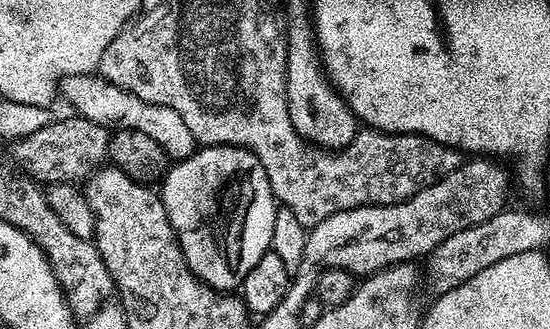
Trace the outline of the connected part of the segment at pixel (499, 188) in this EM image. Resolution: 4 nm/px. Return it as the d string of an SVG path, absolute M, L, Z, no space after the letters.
M476 157L464 162L448 176L444 176L438 183L432 184L428 188L415 193L408 200L400 201L401 207L404 207L404 229L398 233L398 241L388 241L384 249L384 259L386 266L396 265L398 263L407 263L423 258L441 245L450 235L457 234L458 231L472 227L483 220L490 219L491 215L501 212L507 204L508 181L510 185L510 175L499 166L499 162L486 157Z

